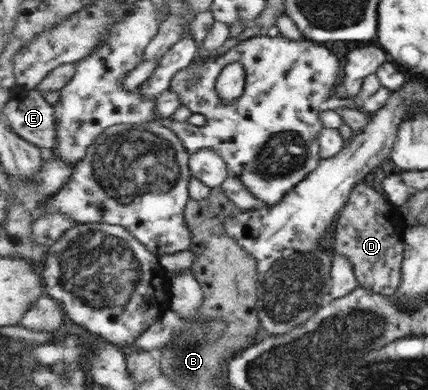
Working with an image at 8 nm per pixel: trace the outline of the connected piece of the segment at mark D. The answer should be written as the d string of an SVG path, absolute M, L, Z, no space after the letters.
M366 180L354 187L350 201L339 214L337 227L326 243L336 255L350 259L359 288L370 288L380 295L395 297L403 283L404 235L407 227L401 208L392 204L385 193L371 188L369 180Z

